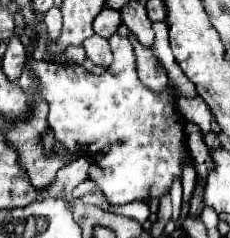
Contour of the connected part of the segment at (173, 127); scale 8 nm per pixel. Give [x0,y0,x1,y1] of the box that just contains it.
[30,21,196,205]

